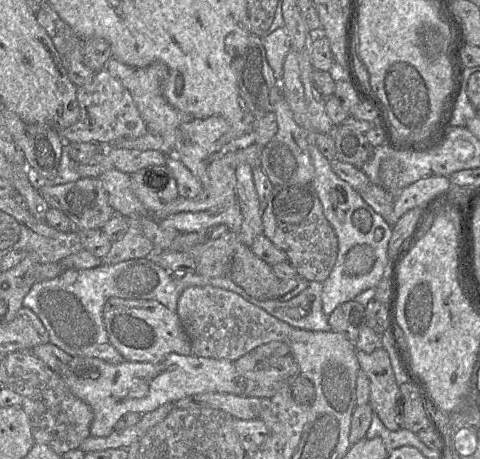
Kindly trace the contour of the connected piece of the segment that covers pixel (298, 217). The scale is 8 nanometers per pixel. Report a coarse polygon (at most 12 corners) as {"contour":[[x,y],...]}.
{"contour":[[312,184],[273,186],[263,234],[323,283],[338,239]]}

